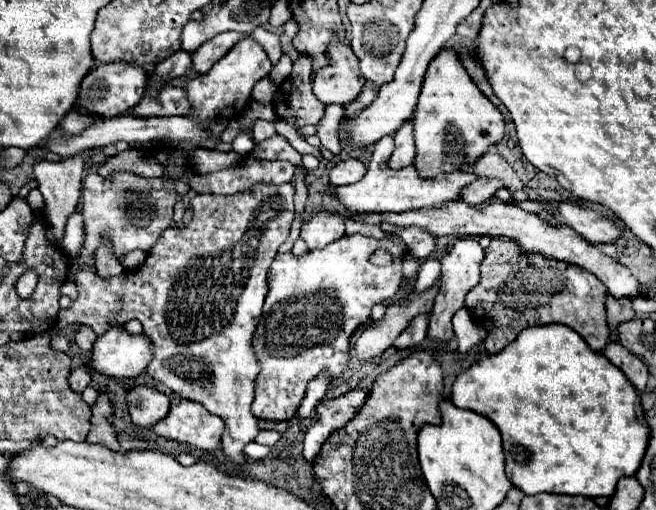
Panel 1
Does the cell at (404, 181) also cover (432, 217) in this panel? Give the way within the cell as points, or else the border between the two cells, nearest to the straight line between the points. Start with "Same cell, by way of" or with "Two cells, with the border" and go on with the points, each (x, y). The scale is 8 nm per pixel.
Two cells, with the border (349, 213), (399, 213), (406, 211), (415, 211), (416, 209), (423, 209), (428, 207), (439, 207), (442, 206), (445, 202), (460, 200)

